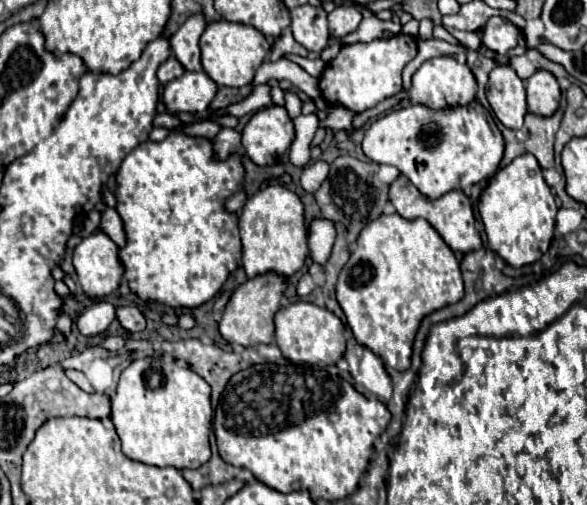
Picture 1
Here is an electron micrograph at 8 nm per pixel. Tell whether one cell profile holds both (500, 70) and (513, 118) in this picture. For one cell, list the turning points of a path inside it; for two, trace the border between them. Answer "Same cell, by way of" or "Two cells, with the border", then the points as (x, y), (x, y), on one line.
Same cell, by way of (494, 93), (508, 109)

